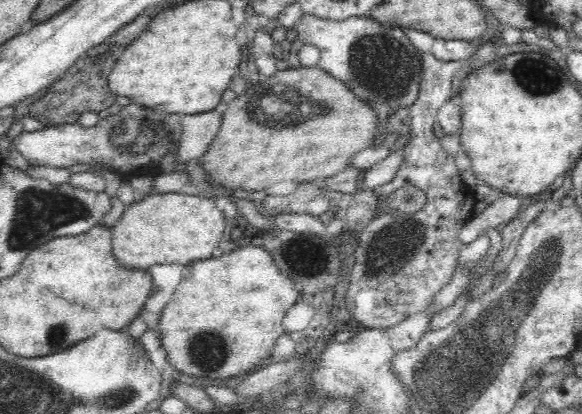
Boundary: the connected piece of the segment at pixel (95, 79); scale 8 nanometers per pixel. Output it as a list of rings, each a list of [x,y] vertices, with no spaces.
[[[111,51],[96,57],[83,56],[78,59],[58,80],[48,88],[45,95],[28,105],[28,117],[40,121],[44,126],[59,123],[75,123],[84,113],[96,114],[103,109],[111,108],[116,103],[116,96],[108,87],[108,75],[111,73],[117,55]]]

